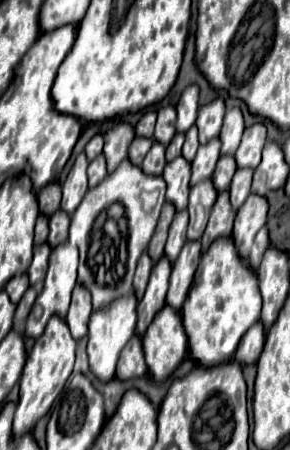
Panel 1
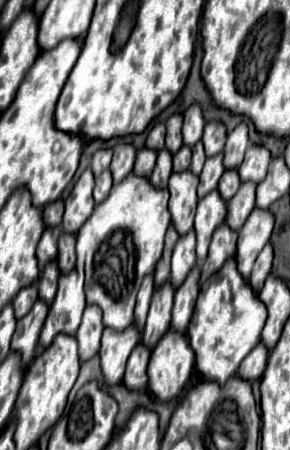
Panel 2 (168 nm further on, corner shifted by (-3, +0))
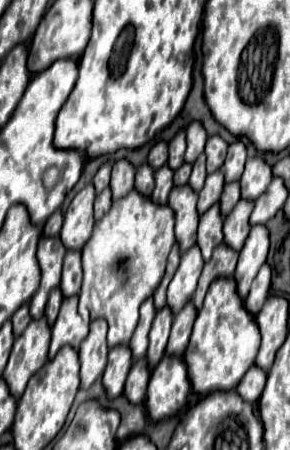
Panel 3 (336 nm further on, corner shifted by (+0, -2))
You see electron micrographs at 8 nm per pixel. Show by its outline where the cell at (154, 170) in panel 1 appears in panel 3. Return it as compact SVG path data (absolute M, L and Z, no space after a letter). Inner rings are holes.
M169 166L155 170L155 190L153 190L151 200L155 204L167 204L171 188L173 188L173 170Z

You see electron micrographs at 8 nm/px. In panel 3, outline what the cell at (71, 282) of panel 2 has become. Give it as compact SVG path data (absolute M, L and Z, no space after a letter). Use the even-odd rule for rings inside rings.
M65 298L59 318L55 326L51 328L51 348L49 348L49 360L55 358L61 346L73 346L79 350L79 344L87 338L89 334L89 324L79 316L77 312L77 298Z

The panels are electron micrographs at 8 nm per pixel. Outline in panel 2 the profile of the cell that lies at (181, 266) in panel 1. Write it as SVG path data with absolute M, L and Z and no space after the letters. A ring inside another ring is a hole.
M194 266L190 270L190 274L186 276L186 280L178 286L176 294L174 294L174 308L172 308L172 328L178 332L186 332L192 310L194 310L194 302L198 296L198 280L200 280L200 268Z

